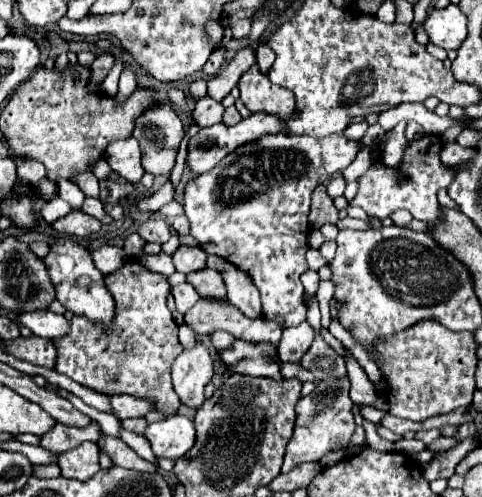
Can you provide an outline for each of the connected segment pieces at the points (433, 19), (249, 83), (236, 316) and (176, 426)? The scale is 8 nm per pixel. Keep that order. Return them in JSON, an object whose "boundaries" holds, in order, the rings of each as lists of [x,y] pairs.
{"boundaries":[[[[448,5],[444,9],[432,7],[422,23],[430,41],[438,47],[458,49],[466,37],[466,17],[460,13],[458,5]]],[[[252,65],[238,83],[240,89],[240,99],[244,105],[256,113],[256,111],[266,111],[272,115],[278,115],[280,119],[288,119],[294,111],[294,95],[280,87],[274,85],[268,75],[264,75],[258,65]]],[[[198,299],[198,303],[184,315],[184,321],[194,327],[198,335],[226,331],[234,339],[268,341],[272,347],[276,347],[282,337],[282,329],[276,323],[264,318],[250,319],[226,299]]],[[[182,415],[150,423],[144,435],[152,443],[152,451],[156,457],[170,457],[170,459],[182,457],[196,441],[194,421]]]]}

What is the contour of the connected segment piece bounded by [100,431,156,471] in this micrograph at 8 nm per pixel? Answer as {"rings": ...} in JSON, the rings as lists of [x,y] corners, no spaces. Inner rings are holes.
{"rings":[[[100,431],[100,445],[104,445],[104,453],[112,459],[112,463],[126,467],[126,469],[138,469],[138,471],[156,471],[154,465],[144,461],[134,449],[130,449],[122,439],[106,435]]]}

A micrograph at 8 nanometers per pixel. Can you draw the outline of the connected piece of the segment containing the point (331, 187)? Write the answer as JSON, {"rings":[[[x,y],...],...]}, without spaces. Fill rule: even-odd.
{"rings":[[[336,175],[336,177],[328,183],[328,193],[330,193],[330,197],[344,195],[344,189],[346,189],[346,179],[344,179],[344,175]]]}

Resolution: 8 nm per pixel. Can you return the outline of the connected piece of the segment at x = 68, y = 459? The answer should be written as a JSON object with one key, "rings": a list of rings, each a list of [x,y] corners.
{"rings":[[[84,441],[84,445],[78,445],[76,449],[62,453],[58,457],[58,465],[64,477],[86,481],[100,469],[98,459],[100,459],[98,445],[92,445],[92,441]]]}

